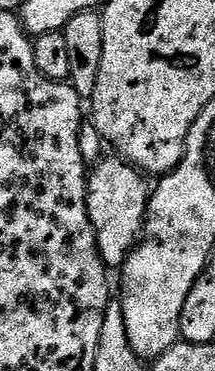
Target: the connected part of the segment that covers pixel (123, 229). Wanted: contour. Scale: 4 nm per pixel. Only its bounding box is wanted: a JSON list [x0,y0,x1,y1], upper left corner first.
[87,154,149,270]

